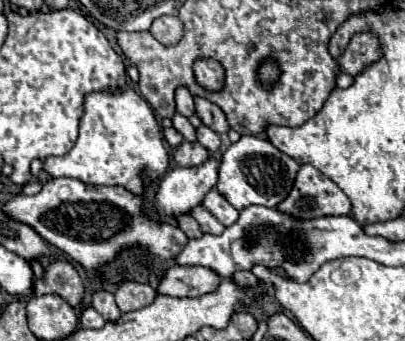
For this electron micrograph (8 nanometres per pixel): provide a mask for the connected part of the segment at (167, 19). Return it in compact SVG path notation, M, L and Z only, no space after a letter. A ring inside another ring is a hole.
M159 16L155 18L155 22L151 24L149 32L165 46L173 46L179 42L179 38L183 36L183 26L181 20L177 16Z

